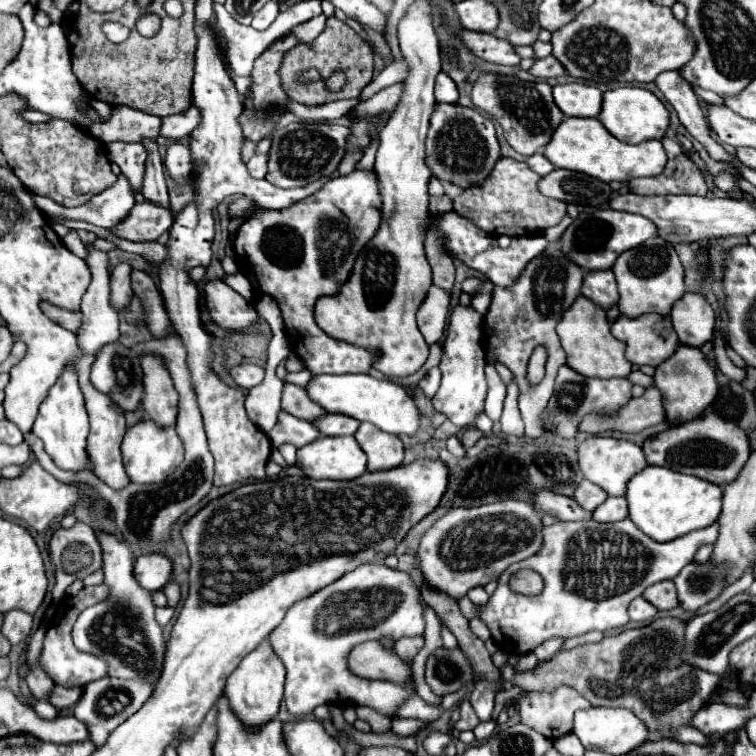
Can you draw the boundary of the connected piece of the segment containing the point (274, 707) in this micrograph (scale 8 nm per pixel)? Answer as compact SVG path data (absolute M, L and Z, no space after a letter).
M263 641L229 675L223 695L227 697L231 711L239 715L241 723L245 723L249 729L259 729L277 717L281 699L283 699L283 681L285 681L283 665L271 651L271 645Z

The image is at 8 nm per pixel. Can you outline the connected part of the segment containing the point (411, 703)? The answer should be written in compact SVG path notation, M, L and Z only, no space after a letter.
M411 695L407 703L403 703L403 711L399 711L399 717L409 717L409 719L419 719L419 721L435 721L441 717L441 711L437 707L425 705L425 701L419 695Z

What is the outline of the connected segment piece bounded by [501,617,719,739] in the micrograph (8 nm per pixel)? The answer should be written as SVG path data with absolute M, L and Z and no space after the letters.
M661 617L641 629L629 629L605 637L601 643L559 651L547 663L521 675L517 675L507 663L501 669L501 675L505 681L511 681L525 691L553 693L559 685L573 687L593 707L629 709L647 725L649 733L673 739L679 727L691 727L695 713L709 705L713 693L719 689L719 677L685 663L681 659L683 651L685 623L677 617Z

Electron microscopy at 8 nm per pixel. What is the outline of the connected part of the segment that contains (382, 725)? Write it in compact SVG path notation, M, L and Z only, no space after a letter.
M359 705L357 707L357 717L363 719L363 721L367 721L371 725L373 733L387 733L391 729L391 719L387 719L387 717L379 715L377 711L371 711L367 707L361 707Z

